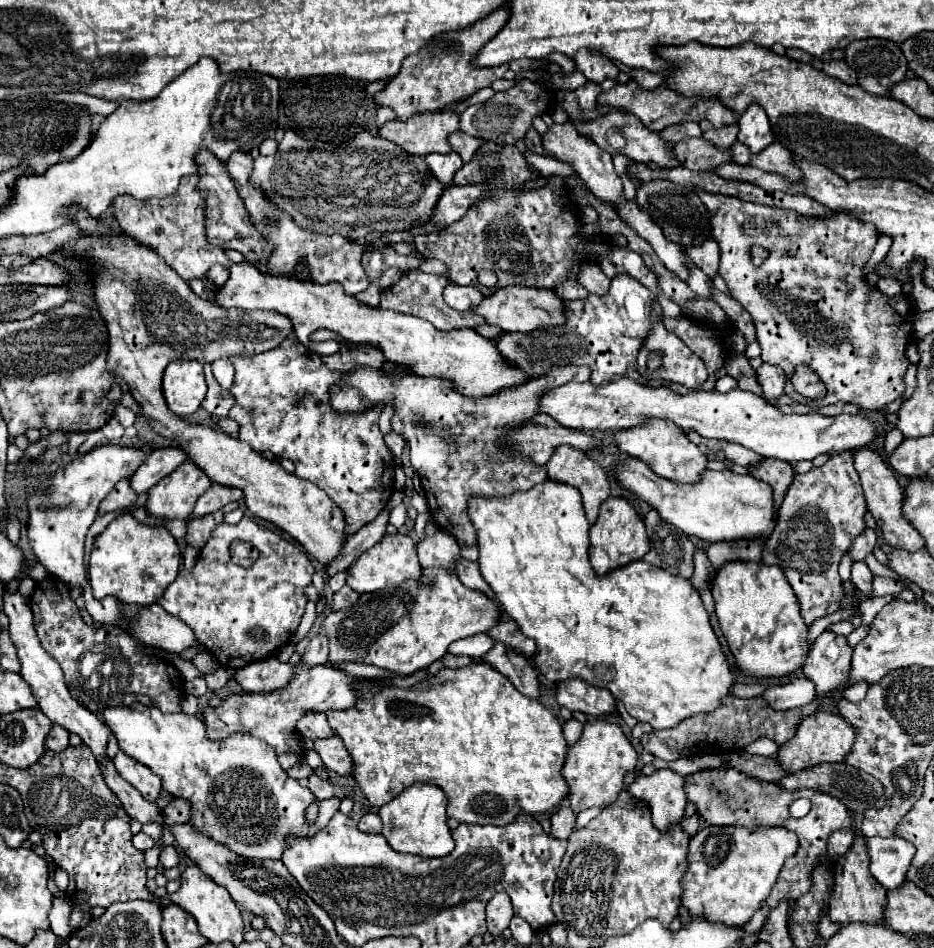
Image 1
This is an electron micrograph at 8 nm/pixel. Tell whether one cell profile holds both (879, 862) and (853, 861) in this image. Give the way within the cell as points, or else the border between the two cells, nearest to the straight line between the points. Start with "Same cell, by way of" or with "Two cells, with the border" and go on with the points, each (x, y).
Two cells, with the border (865, 837), (864, 843), (867, 850), (867, 859), (869, 859), (870, 872), (872, 873), (872, 876), (874, 876), (874, 878), (887, 891)

